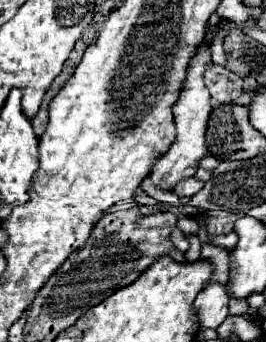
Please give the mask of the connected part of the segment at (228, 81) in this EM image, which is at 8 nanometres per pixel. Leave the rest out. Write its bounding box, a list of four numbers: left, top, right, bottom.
[204,63,244,103]

